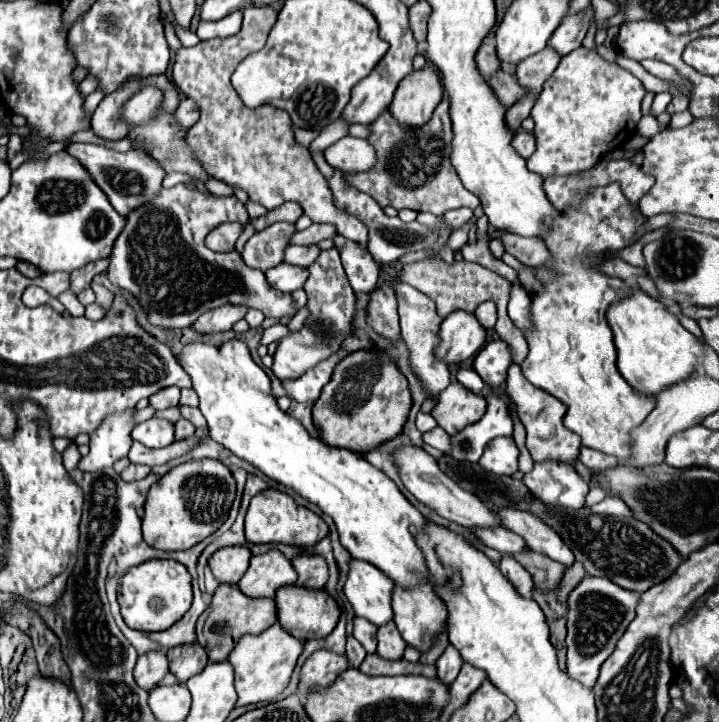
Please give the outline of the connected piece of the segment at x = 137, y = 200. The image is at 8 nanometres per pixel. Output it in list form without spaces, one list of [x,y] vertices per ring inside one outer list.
[[[70,144],[66,150],[82,162],[82,166],[92,174],[94,182],[108,194],[110,204],[122,216],[126,216],[134,208],[144,206],[144,202],[150,202],[160,192],[164,170],[160,170],[160,166],[144,152],[116,152],[96,144]]]

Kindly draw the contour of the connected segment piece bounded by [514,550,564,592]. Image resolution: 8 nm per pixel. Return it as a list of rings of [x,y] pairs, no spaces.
[[[526,550],[524,554],[516,554],[514,558],[524,566],[524,570],[530,572],[530,576],[534,580],[534,588],[540,592],[556,590],[556,586],[560,584],[562,576],[564,576],[562,564],[558,564],[550,558],[544,558],[542,554],[536,554],[532,550]]]

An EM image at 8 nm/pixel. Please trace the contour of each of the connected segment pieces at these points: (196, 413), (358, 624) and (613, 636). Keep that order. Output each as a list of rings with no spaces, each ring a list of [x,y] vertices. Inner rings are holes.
[[[182,406],[182,416],[186,418],[186,420],[190,420],[196,428],[206,428],[206,422],[204,422],[204,416],[200,414],[200,410],[198,408],[188,408],[188,406]]]
[[[360,616],[354,618],[354,638],[366,648],[368,654],[376,652],[376,630],[378,628],[366,618],[360,618]]]
[[[588,576],[584,578],[568,596],[568,676],[578,680],[582,686],[592,688],[598,680],[598,670],[602,662],[614,652],[618,638],[626,632],[628,624],[634,620],[634,610],[638,602],[636,592],[628,592],[608,578]]]

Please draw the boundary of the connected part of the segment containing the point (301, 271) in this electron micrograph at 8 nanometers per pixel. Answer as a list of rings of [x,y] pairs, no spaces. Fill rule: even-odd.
[[[282,262],[280,266],[270,268],[266,272],[266,278],[274,288],[282,292],[294,292],[302,288],[304,282],[308,280],[308,270],[302,266],[288,266],[286,262]]]

